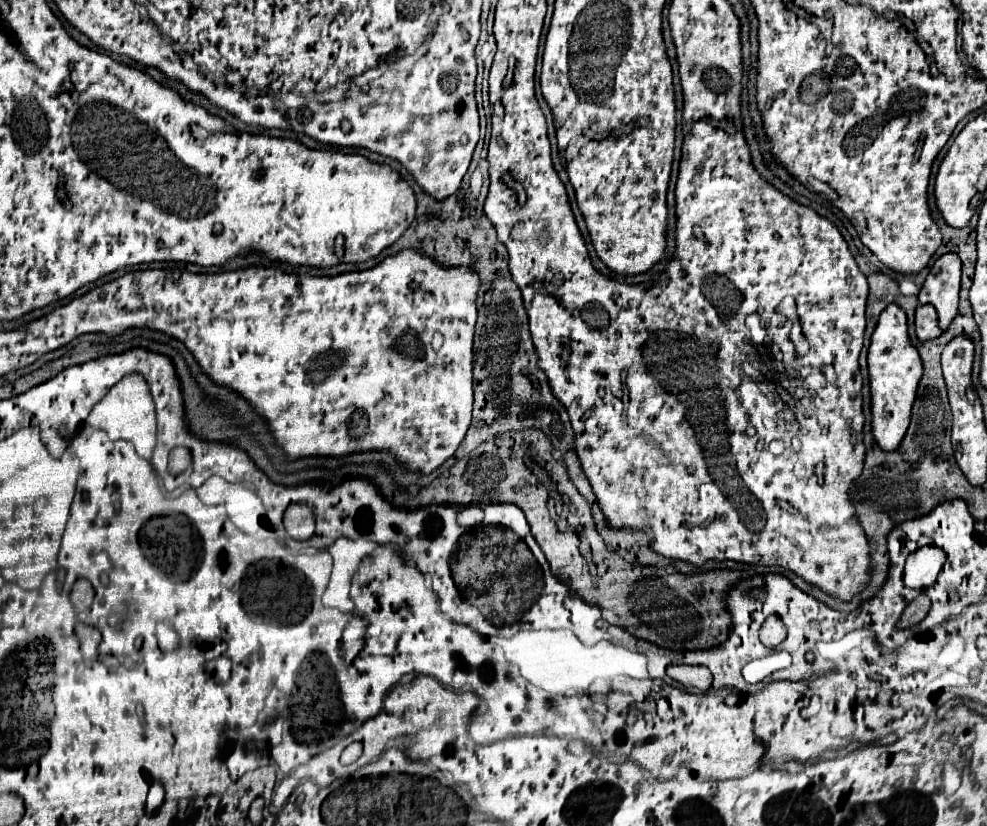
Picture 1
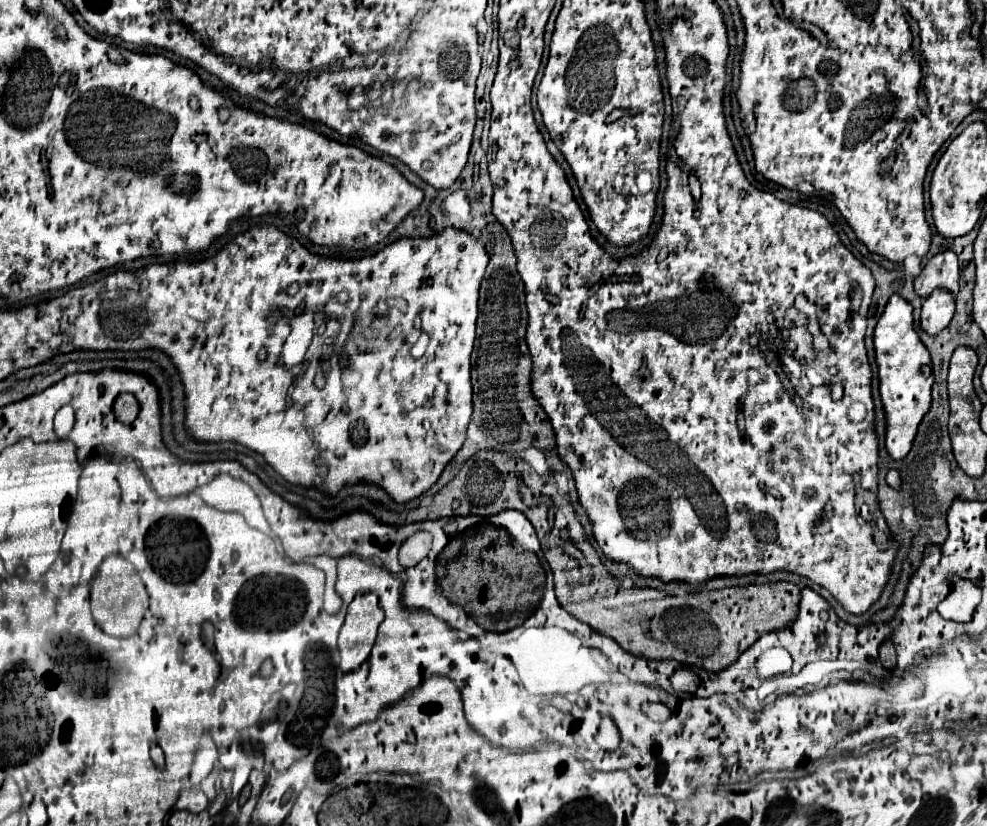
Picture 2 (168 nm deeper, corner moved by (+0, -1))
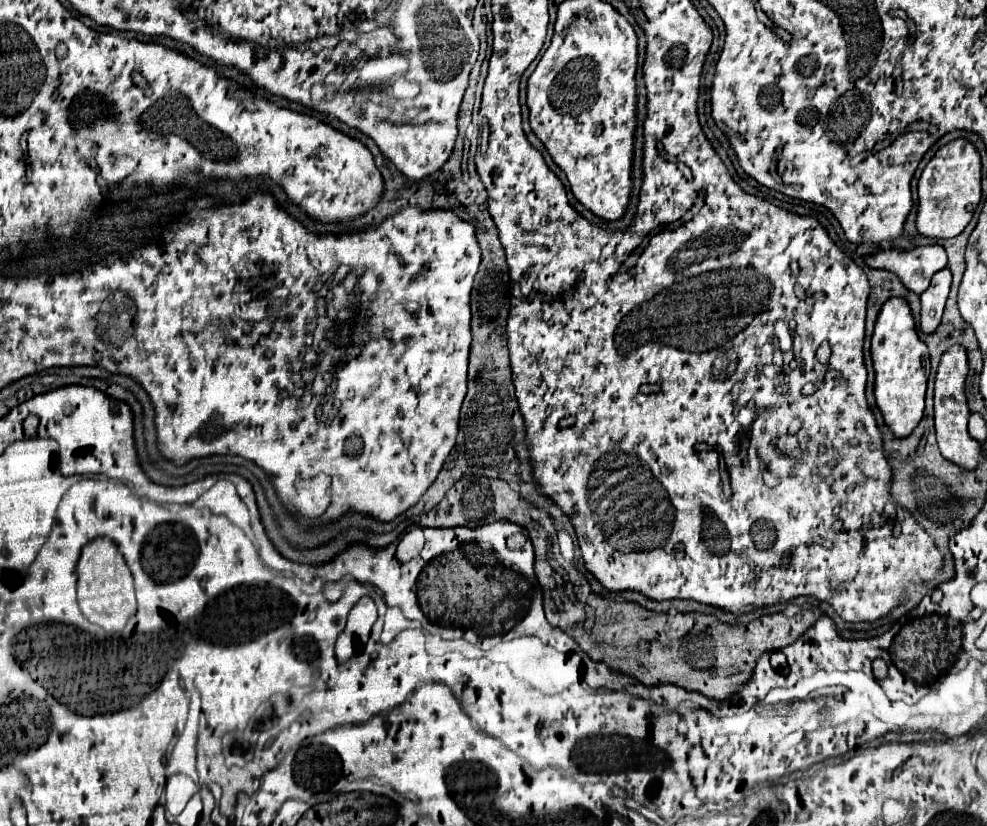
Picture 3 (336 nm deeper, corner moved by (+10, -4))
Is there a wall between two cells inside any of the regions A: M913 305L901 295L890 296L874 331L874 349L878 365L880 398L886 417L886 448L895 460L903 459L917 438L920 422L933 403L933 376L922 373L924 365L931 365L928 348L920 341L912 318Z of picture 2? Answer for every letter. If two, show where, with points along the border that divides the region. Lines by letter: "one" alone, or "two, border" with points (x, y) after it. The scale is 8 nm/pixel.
A: one

